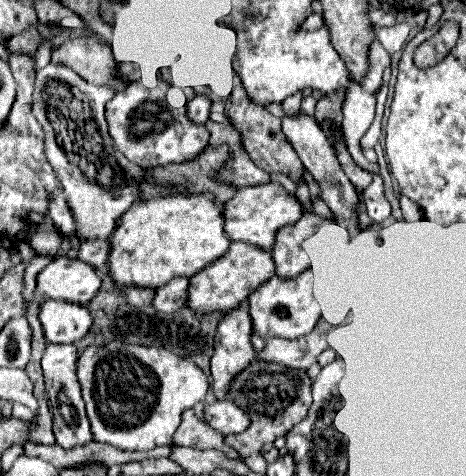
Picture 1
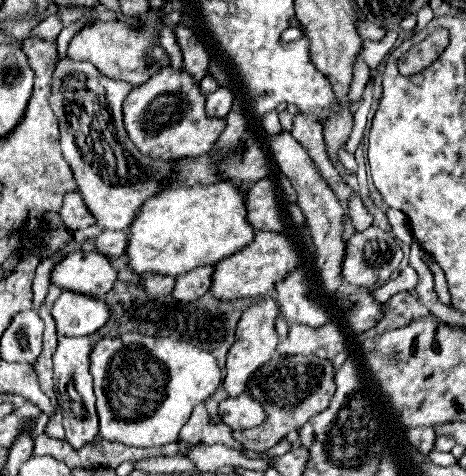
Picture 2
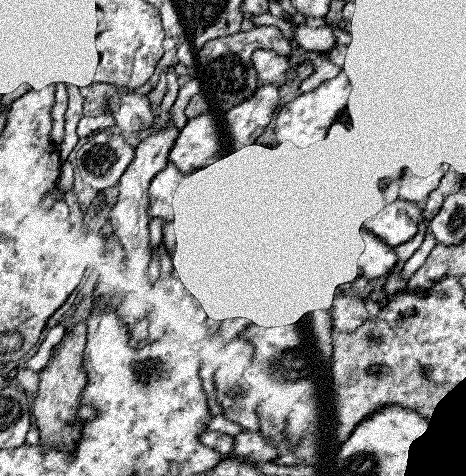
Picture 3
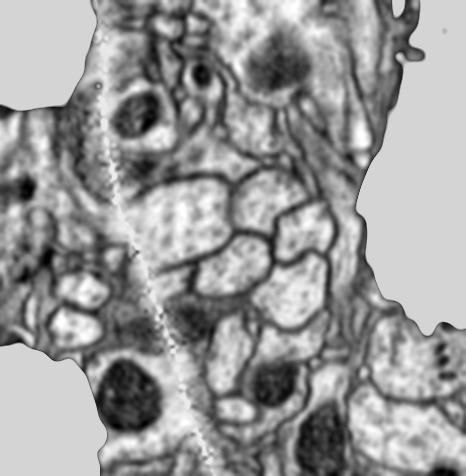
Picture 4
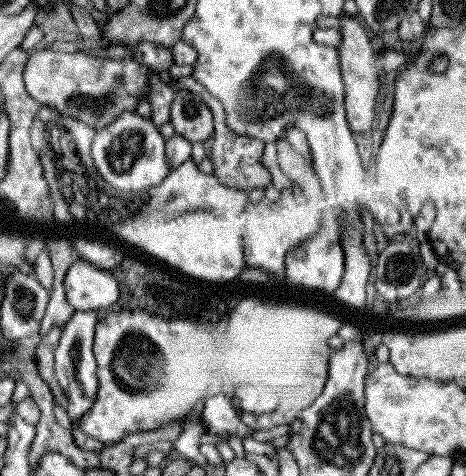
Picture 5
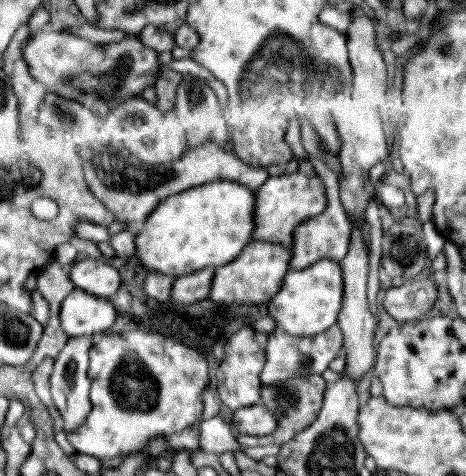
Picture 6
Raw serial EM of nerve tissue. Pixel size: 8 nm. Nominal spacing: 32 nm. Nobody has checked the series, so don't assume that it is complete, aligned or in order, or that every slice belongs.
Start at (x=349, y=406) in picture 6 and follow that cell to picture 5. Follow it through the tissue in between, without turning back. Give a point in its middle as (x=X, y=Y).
(x=331, y=439)

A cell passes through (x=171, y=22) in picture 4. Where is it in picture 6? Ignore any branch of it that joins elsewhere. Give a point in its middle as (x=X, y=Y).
(x=153, y=38)

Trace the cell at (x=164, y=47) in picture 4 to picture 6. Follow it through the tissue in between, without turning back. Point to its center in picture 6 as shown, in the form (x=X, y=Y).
(x=166, y=89)

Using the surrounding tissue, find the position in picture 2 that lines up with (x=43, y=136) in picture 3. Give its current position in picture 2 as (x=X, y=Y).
(x=442, y=254)

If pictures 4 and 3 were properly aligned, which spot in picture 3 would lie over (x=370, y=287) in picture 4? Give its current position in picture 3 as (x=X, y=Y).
(x=136, y=119)

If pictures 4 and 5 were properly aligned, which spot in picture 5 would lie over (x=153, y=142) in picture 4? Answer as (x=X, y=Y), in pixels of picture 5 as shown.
(x=141, y=178)

